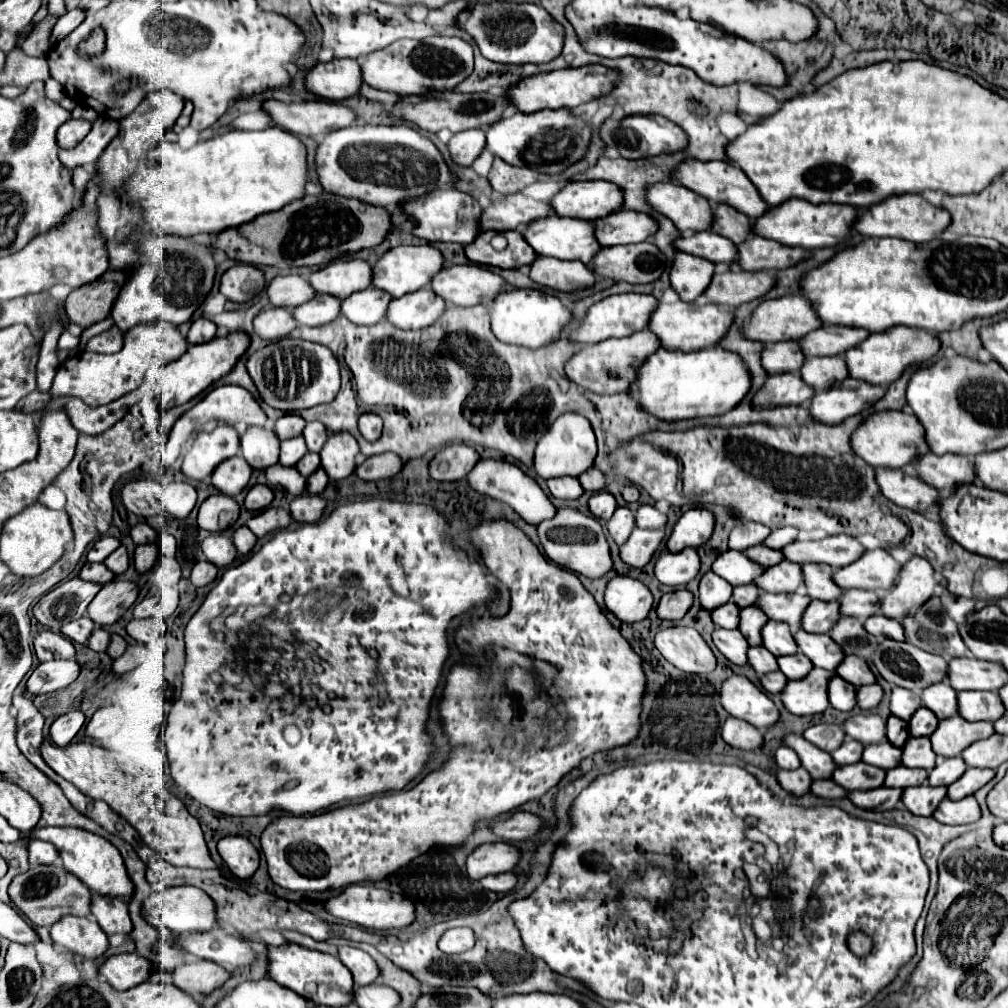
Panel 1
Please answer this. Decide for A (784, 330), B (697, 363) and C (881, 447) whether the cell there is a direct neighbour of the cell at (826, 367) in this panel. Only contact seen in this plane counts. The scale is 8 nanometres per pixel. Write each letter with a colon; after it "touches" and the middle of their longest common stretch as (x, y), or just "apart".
A: apart
B: apart
C: apart

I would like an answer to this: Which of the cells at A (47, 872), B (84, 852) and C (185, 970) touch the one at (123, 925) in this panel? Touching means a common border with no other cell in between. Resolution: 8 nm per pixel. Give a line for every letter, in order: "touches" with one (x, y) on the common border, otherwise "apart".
A: touches (90, 904)
B: touches (111, 896)
C: apart

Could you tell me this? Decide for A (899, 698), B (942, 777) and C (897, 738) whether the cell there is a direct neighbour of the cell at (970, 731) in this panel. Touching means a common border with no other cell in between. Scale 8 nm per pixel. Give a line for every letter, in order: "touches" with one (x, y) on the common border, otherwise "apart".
A: apart
B: touches (948, 756)
C: apart

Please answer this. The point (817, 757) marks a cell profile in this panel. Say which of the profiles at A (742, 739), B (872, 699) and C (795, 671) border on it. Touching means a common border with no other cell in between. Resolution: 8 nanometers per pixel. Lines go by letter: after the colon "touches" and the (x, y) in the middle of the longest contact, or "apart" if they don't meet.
A: apart
B: apart
C: apart

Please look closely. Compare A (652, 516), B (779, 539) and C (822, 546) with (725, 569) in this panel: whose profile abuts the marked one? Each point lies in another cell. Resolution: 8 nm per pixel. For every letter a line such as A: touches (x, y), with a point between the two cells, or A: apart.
A: apart
B: apart
C: apart

